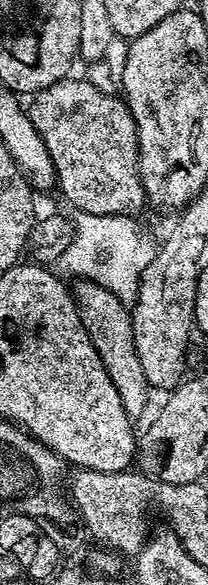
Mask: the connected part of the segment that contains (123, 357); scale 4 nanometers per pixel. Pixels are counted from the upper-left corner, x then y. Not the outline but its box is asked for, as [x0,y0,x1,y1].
[71,279,150,421]

